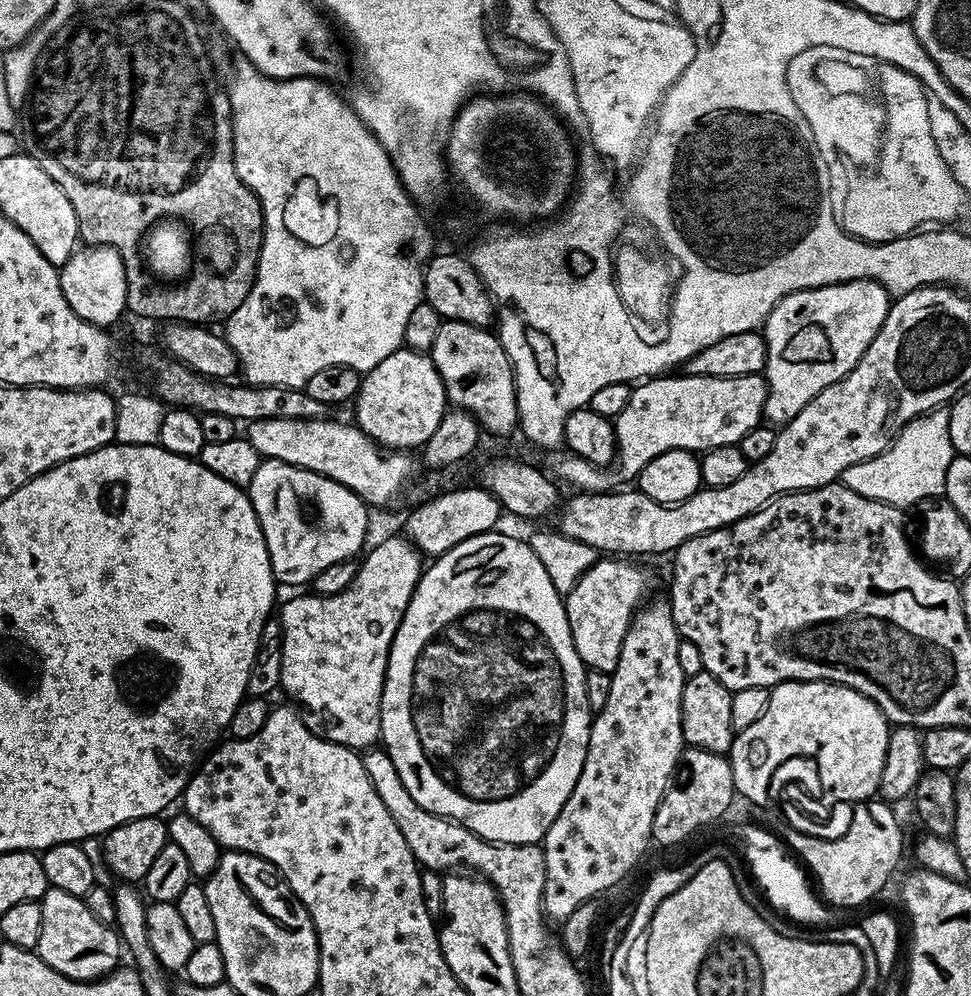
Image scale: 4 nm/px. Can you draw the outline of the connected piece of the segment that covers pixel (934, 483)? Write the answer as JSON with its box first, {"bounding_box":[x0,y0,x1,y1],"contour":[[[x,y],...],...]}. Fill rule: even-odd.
{"bounding_box":[842,406,954,510],"contour":[[[941,406],[934,408],[930,412],[924,412],[921,416],[916,416],[904,427],[892,446],[887,448],[882,454],[870,458],[866,462],[858,462],[844,471],[842,483],[844,487],[854,490],[854,494],[862,494],[862,498],[877,500],[883,504],[893,504],[901,510],[908,510],[908,507],[919,505],[922,500],[931,500],[944,496],[946,486],[946,470],[950,470],[950,462],[954,453],[950,442],[950,418],[948,408]]]}

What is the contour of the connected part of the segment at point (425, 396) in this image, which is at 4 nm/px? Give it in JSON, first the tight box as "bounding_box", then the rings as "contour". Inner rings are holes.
{"bounding_box":[354,346,448,449],"contour":[[[402,346],[390,358],[382,358],[378,366],[363,373],[354,401],[354,423],[383,449],[419,449],[438,430],[447,404],[448,395],[431,355]]]}

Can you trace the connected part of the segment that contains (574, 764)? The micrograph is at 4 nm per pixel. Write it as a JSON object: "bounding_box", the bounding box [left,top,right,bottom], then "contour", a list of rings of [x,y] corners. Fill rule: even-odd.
{"bounding_box":[380,530,594,844],"contour":[[[493,530],[458,542],[458,546],[435,557],[429,563],[432,565],[421,571],[410,606],[406,606],[406,614],[390,646],[384,689],[380,695],[380,740],[384,751],[390,754],[390,762],[394,762],[394,770],[398,770],[398,778],[402,778],[402,786],[410,790],[410,798],[414,798],[418,806],[466,825],[474,835],[493,844],[540,844],[554,818],[558,818],[558,810],[566,806],[566,798],[570,798],[570,790],[574,790],[574,782],[578,782],[578,774],[582,774],[594,716],[586,702],[586,669],[582,658],[578,658],[578,650],[574,650],[562,594],[554,582],[550,582],[546,566],[538,562],[537,549],[500,531]],[[467,608],[508,608],[508,612],[524,612],[528,620],[536,620],[536,624],[544,628],[544,636],[552,640],[552,648],[556,648],[556,656],[560,656],[560,664],[564,664],[564,676],[568,676],[564,744],[560,744],[552,768],[544,772],[544,780],[532,784],[524,796],[516,796],[516,800],[508,800],[508,804],[468,804],[468,800],[460,800],[456,792],[448,792],[448,788],[432,776],[432,768],[428,768],[428,760],[424,760],[424,752],[420,752],[422,742],[418,742],[418,730],[412,728],[412,716],[408,716],[408,688],[412,688],[412,675],[416,672],[416,652],[420,652],[424,640],[428,640],[432,632],[440,629],[440,624],[451,622]]]}

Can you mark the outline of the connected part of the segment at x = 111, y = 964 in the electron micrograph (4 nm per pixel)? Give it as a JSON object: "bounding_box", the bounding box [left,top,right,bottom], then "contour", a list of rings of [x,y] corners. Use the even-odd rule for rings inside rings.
{"bounding_box":[34,887,122,980],"contour":[[[49,887],[39,902],[42,906],[42,938],[38,938],[38,946],[34,949],[36,955],[58,970],[58,974],[71,980],[99,980],[116,971],[121,963],[122,941],[115,927],[94,918],[87,903],[79,896],[66,894],[66,890]]]}

